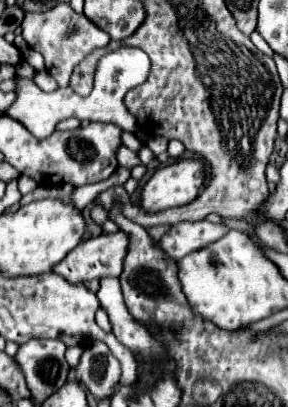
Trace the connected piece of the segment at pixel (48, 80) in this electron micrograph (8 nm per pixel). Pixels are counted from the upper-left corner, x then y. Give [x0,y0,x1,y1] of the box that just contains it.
[33,70,58,92]

